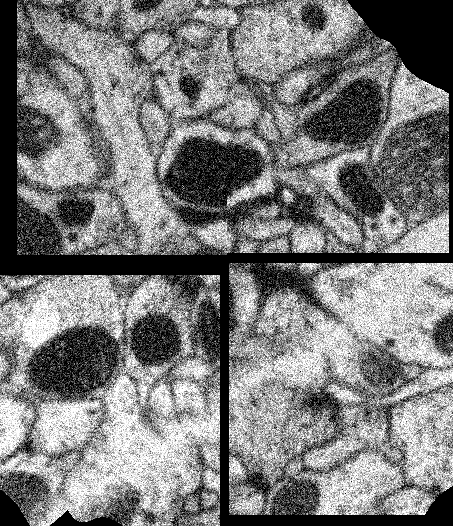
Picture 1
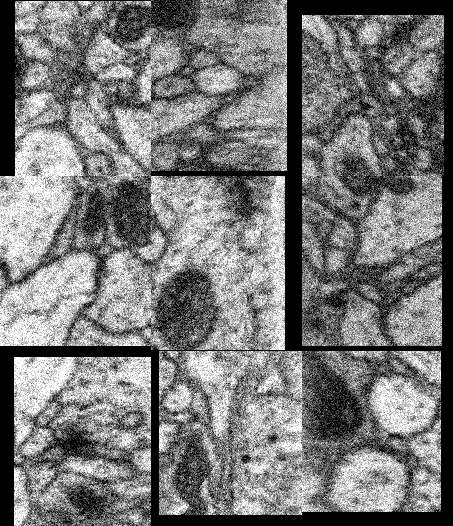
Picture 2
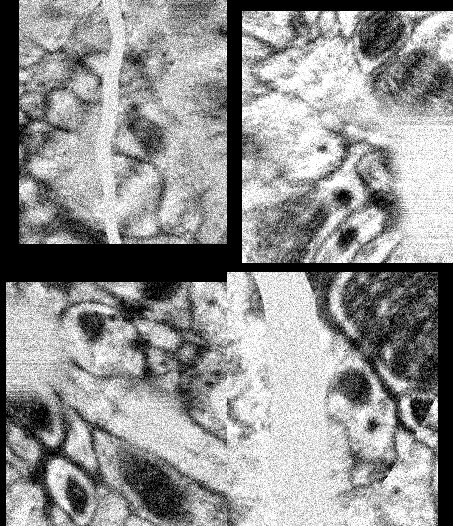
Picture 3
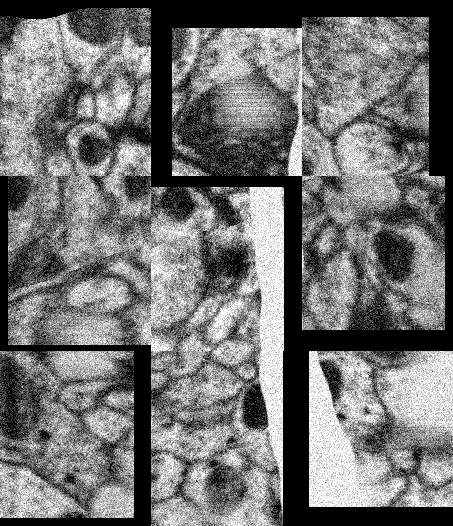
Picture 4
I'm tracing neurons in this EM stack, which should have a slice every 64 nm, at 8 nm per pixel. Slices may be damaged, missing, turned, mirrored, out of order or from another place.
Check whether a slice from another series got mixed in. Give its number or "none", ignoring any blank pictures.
2

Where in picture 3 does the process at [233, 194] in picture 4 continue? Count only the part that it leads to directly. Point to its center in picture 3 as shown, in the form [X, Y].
[33, 403]

